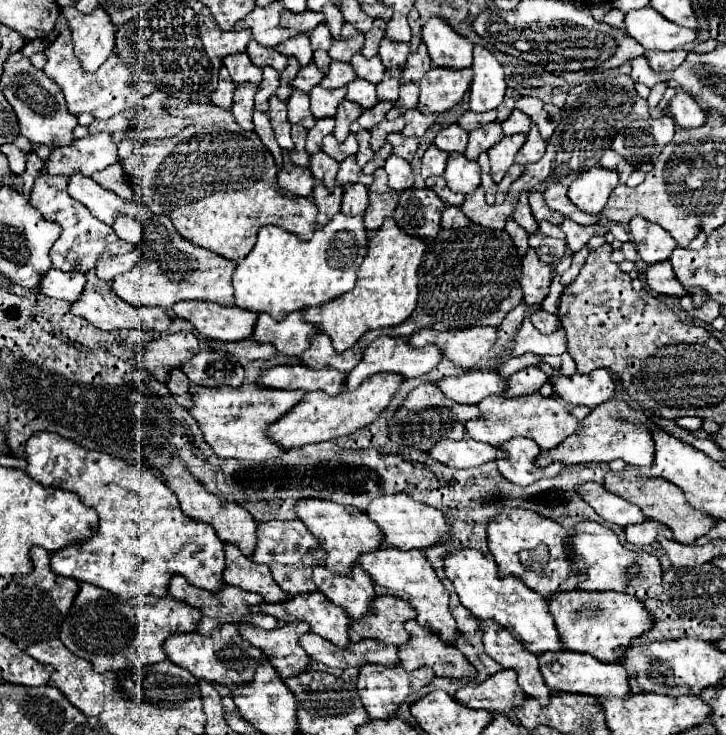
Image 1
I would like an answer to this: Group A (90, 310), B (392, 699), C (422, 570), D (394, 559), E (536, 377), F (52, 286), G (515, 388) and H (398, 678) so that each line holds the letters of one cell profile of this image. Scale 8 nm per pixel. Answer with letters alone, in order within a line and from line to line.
A
B H
C D
E G
F

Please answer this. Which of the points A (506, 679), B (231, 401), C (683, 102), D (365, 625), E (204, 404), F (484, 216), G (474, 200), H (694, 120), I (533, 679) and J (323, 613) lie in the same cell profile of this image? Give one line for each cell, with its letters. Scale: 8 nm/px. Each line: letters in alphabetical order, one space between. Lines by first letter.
A
B E
C H
D
F G
I
J

